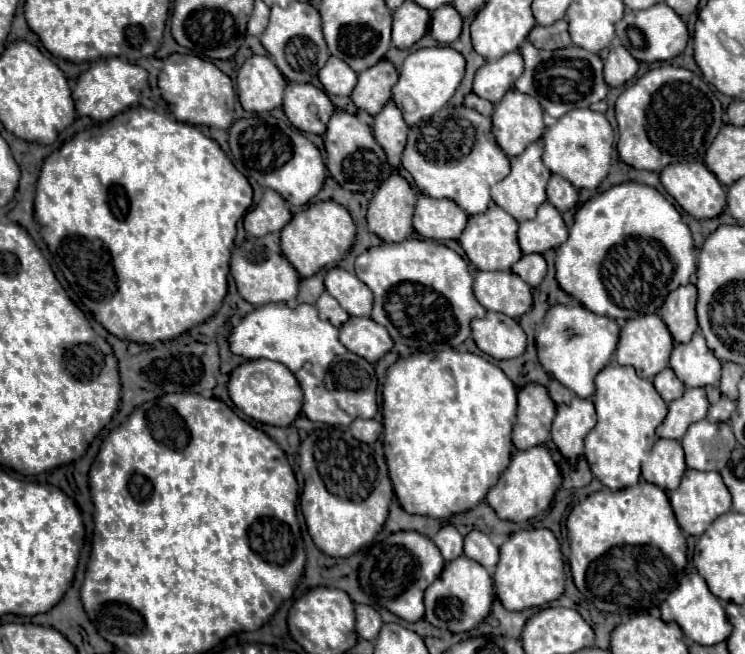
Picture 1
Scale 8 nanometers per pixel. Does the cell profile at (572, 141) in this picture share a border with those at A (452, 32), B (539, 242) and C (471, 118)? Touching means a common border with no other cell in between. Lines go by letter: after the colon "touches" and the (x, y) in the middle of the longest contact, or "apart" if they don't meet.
A: apart
B: apart
C: apart

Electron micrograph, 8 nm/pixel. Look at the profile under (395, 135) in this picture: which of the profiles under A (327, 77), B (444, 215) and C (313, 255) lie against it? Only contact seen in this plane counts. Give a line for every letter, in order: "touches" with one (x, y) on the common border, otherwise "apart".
A: apart
B: apart
C: apart

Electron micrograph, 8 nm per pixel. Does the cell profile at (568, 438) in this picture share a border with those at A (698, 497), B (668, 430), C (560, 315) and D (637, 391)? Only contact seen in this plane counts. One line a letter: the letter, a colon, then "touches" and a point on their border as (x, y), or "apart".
A: apart
B: apart
C: touches (582, 398)
D: touches (593, 427)

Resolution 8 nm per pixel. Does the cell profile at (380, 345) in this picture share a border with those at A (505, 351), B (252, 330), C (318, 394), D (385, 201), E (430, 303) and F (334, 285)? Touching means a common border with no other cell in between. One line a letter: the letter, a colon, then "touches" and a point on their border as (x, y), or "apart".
A: apart
B: touches (343, 345)
C: touches (360, 356)
D: apart
E: touches (385, 328)
F: touches (360, 316)

